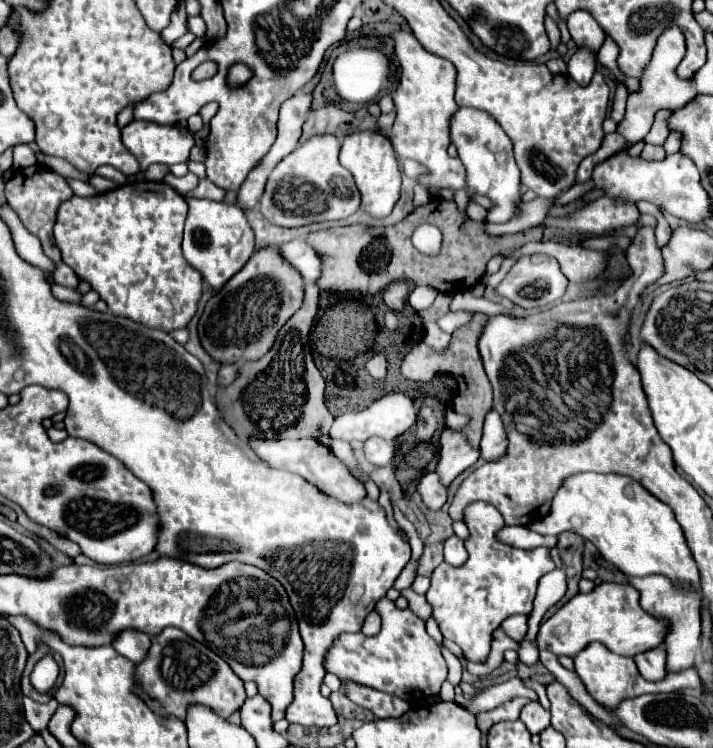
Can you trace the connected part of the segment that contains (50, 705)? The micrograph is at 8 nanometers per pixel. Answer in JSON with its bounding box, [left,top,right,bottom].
[23,698,59,732]

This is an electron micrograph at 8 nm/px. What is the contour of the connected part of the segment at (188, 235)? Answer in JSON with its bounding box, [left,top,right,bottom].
[183,196,255,290]

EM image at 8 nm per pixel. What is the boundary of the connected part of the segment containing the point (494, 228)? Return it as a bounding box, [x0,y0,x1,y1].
[485,188,569,236]

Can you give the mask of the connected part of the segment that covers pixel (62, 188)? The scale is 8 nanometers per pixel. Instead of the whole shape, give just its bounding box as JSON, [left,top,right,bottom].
[5,164,79,288]

